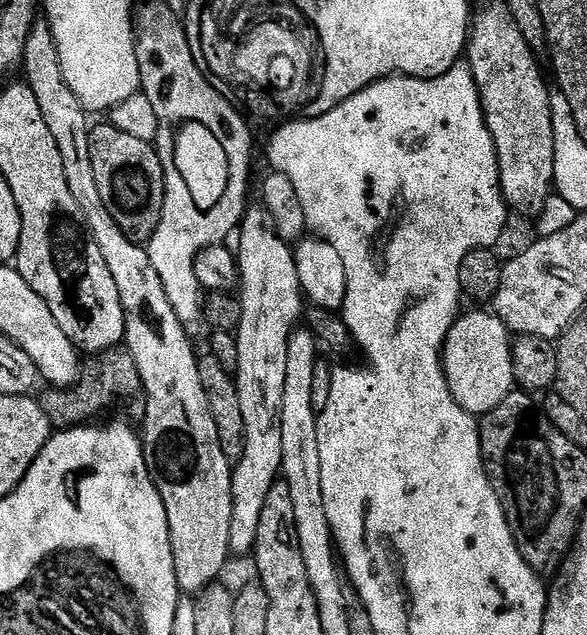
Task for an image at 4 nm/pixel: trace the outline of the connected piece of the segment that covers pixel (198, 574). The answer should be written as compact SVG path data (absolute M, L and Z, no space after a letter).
M37 20L32 26L30 40L26 42L22 78L34 92L34 98L42 108L42 116L46 116L46 124L49 125L54 140L58 140L58 150L62 152L62 168L66 168L66 182L70 184L70 193L74 195L74 200L78 200L84 224L98 244L102 260L106 260L106 268L110 268L110 276L114 276L114 284L118 284L118 296L124 309L124 342L138 364L148 401L148 410L142 419L144 455L154 484L162 496L162 504L166 504L166 520L170 524L170 544L174 552L174 572L178 576L181 595L199 596L219 579L216 577L223 572L224 565L230 559L230 516L234 512L234 466L230 458L228 462L228 454L220 443L221 423L214 420L210 404L206 400L206 388L202 388L200 358L188 339L189 331L182 324L182 320L178 320L174 304L170 304L170 296L166 296L166 288L162 288L162 276L158 276L158 268L150 264L147 249L135 238L128 238L126 232L118 228L118 220L110 216L110 208L102 204L102 192L98 192L98 180L94 180L94 164L90 164L90 114L80 103L78 96L74 96L70 84L66 84L58 44L47 21Z

